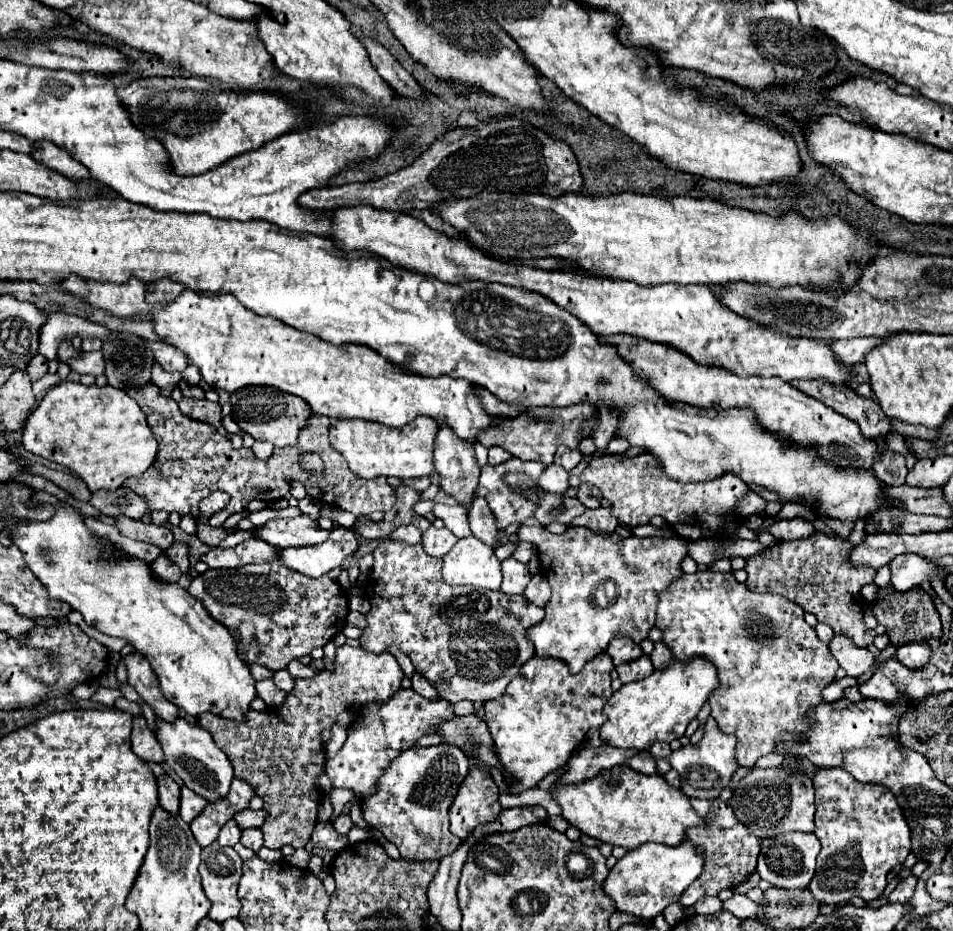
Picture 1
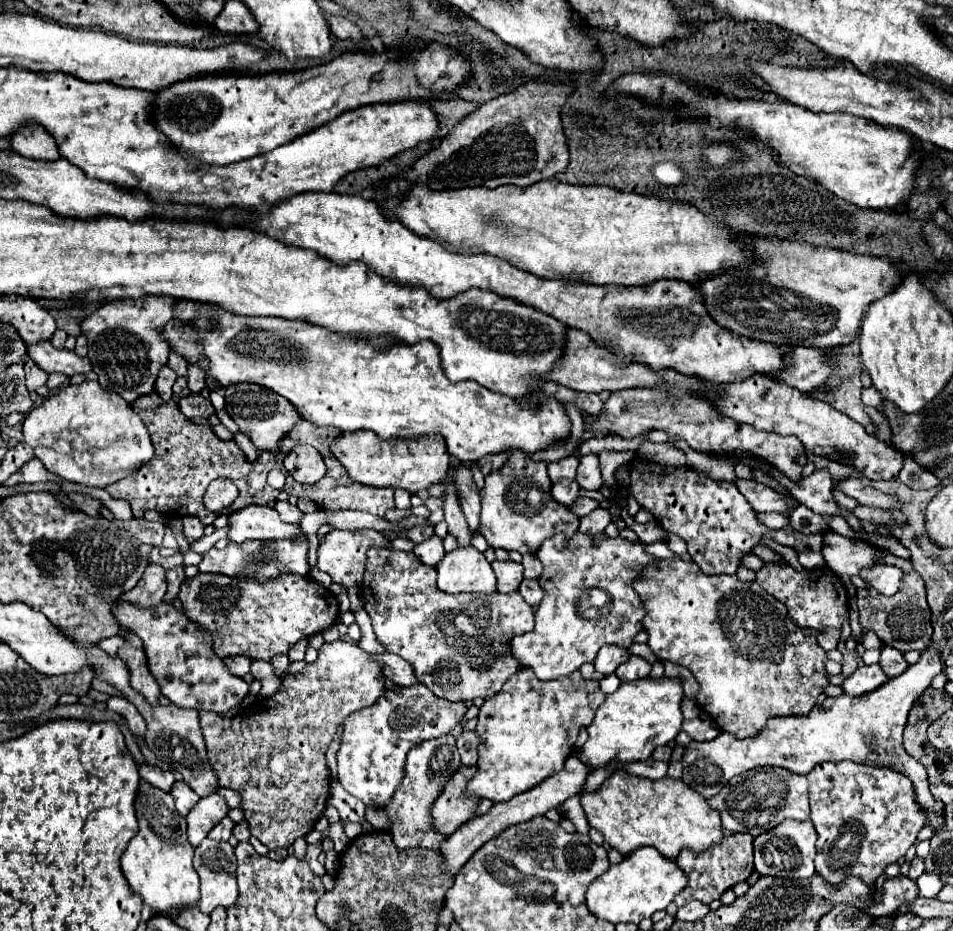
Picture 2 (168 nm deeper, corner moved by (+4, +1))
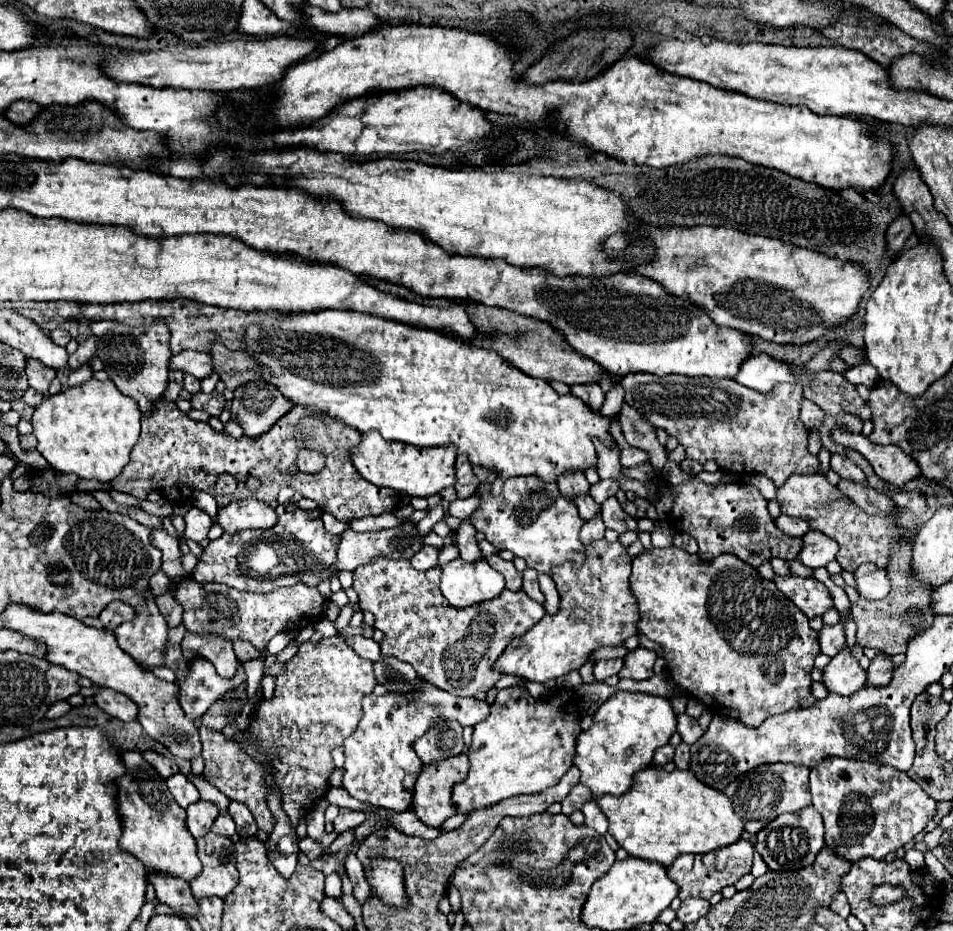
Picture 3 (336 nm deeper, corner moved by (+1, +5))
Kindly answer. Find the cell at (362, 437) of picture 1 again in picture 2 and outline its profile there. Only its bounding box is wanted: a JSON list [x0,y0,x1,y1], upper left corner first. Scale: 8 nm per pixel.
[331,431,451,495]

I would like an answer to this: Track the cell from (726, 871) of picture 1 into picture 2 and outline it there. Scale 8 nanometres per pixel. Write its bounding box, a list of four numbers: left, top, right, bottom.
[675,833,755,907]

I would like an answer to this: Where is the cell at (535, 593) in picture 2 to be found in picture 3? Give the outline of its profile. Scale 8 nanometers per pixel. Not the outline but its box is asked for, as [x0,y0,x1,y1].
[522,569,544,603]

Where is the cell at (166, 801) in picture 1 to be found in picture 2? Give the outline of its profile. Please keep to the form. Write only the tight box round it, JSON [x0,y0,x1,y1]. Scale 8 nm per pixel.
[139,763,175,791]

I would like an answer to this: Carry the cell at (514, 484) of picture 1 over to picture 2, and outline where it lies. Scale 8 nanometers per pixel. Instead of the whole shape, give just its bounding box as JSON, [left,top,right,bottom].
[477,451,579,555]

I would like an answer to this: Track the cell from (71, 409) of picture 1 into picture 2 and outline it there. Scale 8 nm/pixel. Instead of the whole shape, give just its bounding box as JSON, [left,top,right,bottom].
[23,381,153,487]

